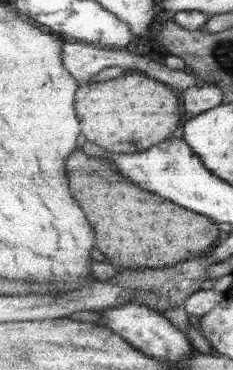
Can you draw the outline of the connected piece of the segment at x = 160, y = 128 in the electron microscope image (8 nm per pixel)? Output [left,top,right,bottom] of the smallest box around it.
[75,71,186,154]

